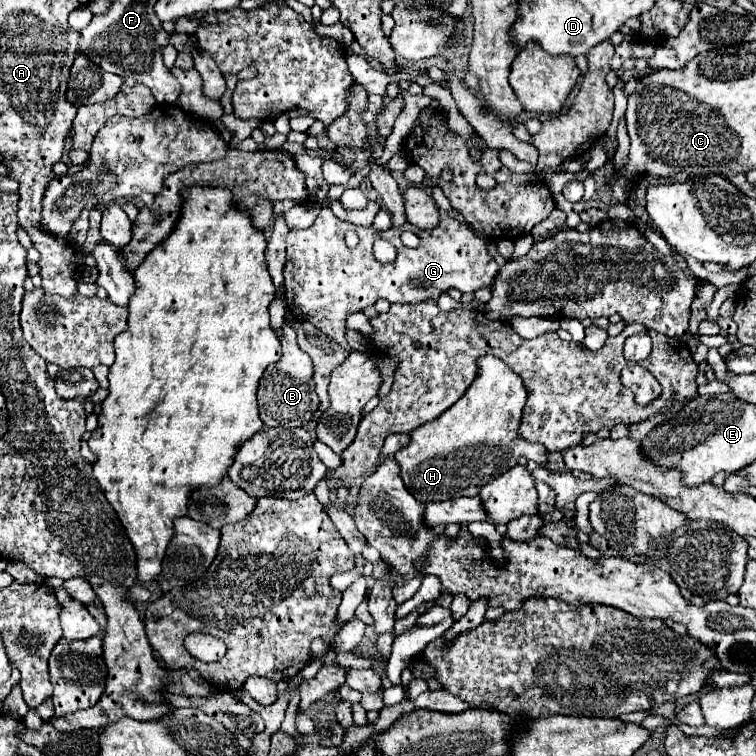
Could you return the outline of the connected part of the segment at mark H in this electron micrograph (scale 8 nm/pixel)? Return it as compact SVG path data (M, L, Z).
M483 355L477 361L477 377L467 389L467 393L451 407L447 413L439 415L435 421L427 421L427 425L421 425L419 429L413 429L409 435L409 443L405 449L395 453L395 461L399 465L399 475L405 483L405 487L413 493L413 497L421 503L431 501L445 501L455 499L459 495L479 495L479 489L493 481L495 477L509 471L521 455L525 455L531 461L543 461L545 453L541 451L541 445L529 443L523 437L519 437L519 423L523 405L527 401L527 391L517 373L509 369L503 361L499 361L493 355Z

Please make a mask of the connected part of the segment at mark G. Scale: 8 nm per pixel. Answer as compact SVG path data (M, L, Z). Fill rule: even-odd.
M323 207L309 229L291 229L287 233L287 263L283 267L287 309L295 319L313 323L343 349L353 351L345 341L345 319L351 313L363 313L367 307L375 305L377 299L413 305L427 299L439 299L439 295L447 293L449 289L473 293L481 287L489 287L499 267L489 255L487 247L496 241L477 235L469 225L463 225L447 215L431 231L415 229L411 223L377 231L373 225L357 227L345 223L327 207ZM403 231L415 233L421 239L419 247L405 247L399 237ZM379 237L391 241L399 249L399 255L393 263L381 265L373 257L371 247Z

